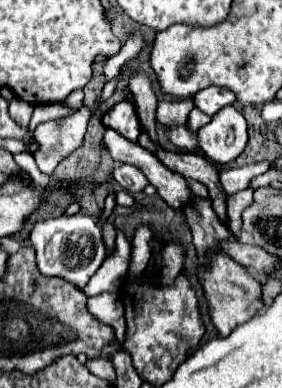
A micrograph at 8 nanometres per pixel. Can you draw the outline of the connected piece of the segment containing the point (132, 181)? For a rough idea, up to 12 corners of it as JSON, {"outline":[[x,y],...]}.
{"outline":[[131,164],[117,166],[113,176],[131,194],[149,184]]}

